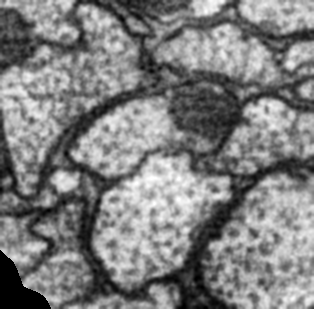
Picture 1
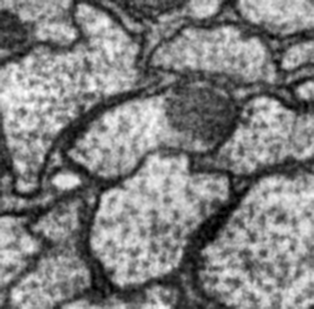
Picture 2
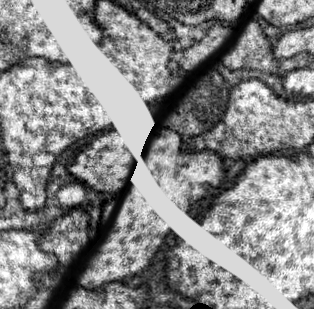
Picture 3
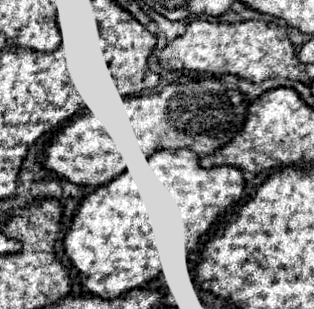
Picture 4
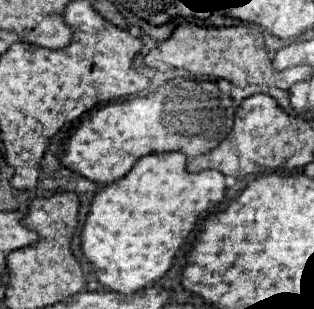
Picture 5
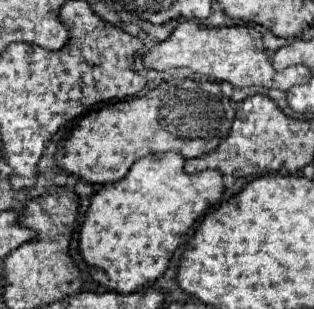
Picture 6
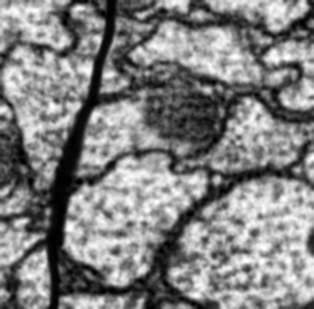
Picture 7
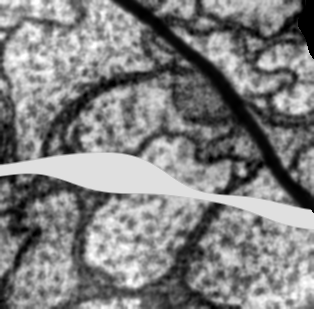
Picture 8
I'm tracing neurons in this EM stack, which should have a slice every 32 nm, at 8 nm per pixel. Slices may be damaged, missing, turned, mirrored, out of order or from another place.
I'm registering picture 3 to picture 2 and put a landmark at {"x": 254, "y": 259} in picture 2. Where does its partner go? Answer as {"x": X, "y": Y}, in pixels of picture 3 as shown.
{"x": 250, "y": 244}

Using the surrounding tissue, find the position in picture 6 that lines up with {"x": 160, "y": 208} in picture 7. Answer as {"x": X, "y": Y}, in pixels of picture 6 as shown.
{"x": 173, "y": 211}

